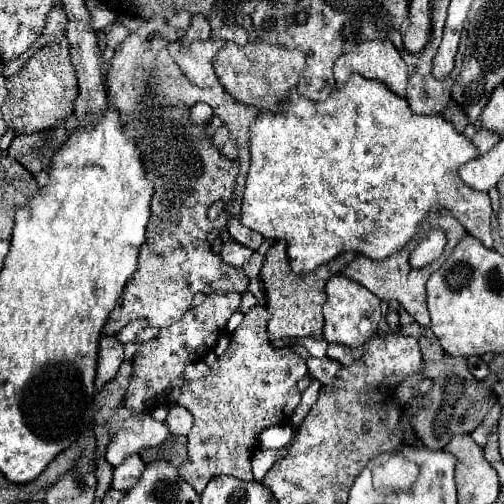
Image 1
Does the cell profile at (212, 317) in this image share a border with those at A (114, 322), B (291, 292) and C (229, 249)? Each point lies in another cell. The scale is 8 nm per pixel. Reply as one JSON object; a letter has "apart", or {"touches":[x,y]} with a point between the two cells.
{"A":{"touches":[192,301]},"B":"apart","C":"apart"}

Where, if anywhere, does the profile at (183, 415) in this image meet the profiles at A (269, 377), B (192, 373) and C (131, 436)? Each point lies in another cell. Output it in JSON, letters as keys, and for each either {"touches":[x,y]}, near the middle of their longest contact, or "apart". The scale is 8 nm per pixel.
{"A":{"touches":[190,413]},"B":"apart","C":{"touches":[167,426]}}

